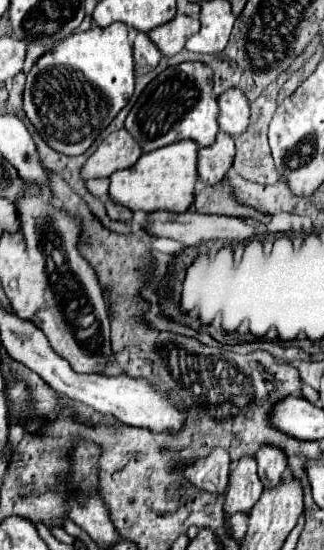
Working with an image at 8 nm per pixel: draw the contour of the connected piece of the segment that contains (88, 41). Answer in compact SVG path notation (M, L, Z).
M127 25L91 27L63 39L31 67L23 91L23 111L51 149L63 155L81 155L127 105L133 83Z

